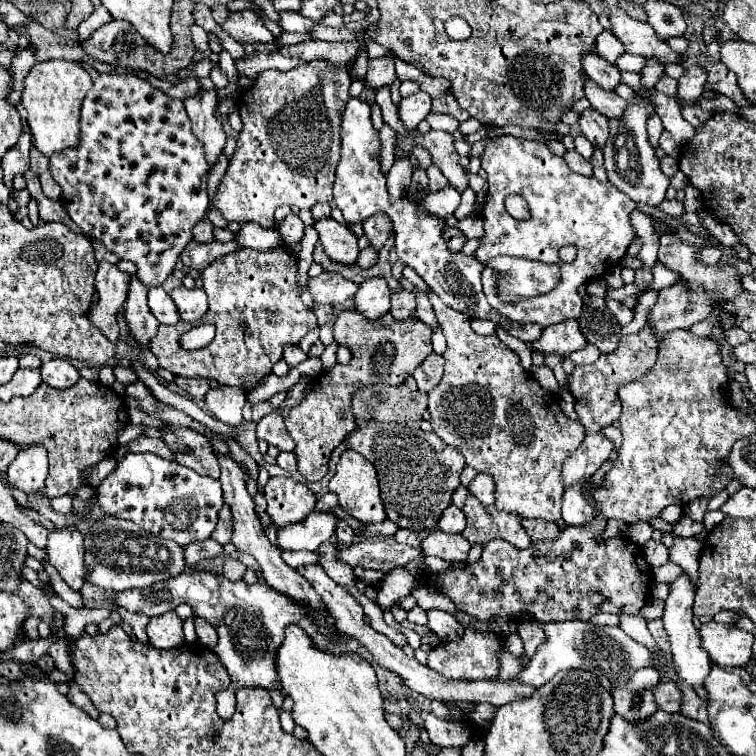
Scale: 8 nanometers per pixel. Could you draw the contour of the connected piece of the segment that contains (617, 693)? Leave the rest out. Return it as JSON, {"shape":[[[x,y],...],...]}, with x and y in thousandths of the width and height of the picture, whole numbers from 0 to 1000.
{"shape":[[[866,884],[843,886],[827,910],[808,913],[813,926],[813,944],[821,944],[829,955],[851,955],[869,942],[861,910],[874,899]]]}

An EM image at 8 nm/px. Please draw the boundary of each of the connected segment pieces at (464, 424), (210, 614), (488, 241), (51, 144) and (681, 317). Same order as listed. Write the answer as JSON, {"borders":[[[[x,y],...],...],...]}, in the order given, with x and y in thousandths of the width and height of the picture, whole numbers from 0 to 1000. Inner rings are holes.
{"borders":[[[[567,386],[567,399],[591,450],[591,463],[586,468],[589,495],[581,511],[567,519],[567,558],[573,561],[575,574],[589,587],[604,593],[615,603],[618,616],[626,616],[631,624],[642,624],[655,635],[655,667],[660,675],[737,693],[742,688],[742,656],[747,648],[742,640],[742,616],[747,606],[771,585],[771,563],[753,556],[742,545],[737,524],[721,519],[713,505],[687,484],[684,468],[673,463],[655,442],[628,442],[620,431],[620,421],[589,405],[573,386]]],[[[242,757],[231,765],[224,765],[221,770],[208,770],[197,778],[176,778],[176,780],[157,783],[155,791],[152,791],[152,804],[168,804],[171,810],[192,810],[197,815],[210,815],[216,810],[231,807],[237,799],[255,802],[261,815],[271,817],[287,833],[290,847],[287,847],[282,862],[287,865],[287,870],[292,870],[292,878],[298,878],[298,886],[300,886],[306,905],[311,910],[345,907],[351,913],[369,913],[372,918],[377,918],[372,913],[372,905],[369,905],[369,897],[366,897],[364,868],[366,868],[366,860],[369,860],[372,847],[377,841],[377,828],[382,828],[385,823],[393,823],[396,817],[401,817],[406,812],[401,802],[390,799],[385,791],[377,791],[374,786],[356,778],[353,772],[343,772],[343,770],[340,772],[324,772],[321,767],[306,770],[295,762],[282,762],[276,757]],[[313,804],[319,804],[321,815],[313,815]]],[[[663,180],[663,183],[644,188],[642,201],[636,204],[636,222],[644,228],[647,254],[644,254],[644,262],[642,262],[642,270],[636,278],[642,310],[639,310],[636,323],[634,323],[634,336],[628,333],[628,341],[634,341],[634,347],[644,349],[649,341],[668,336],[668,339],[697,341],[697,344],[721,347],[721,349],[742,349],[742,344],[737,339],[739,328],[747,323],[758,323],[763,328],[763,344],[755,349],[742,349],[739,378],[734,378],[721,392],[697,394],[697,397],[689,397],[684,402],[668,402],[660,397],[656,386],[657,360],[649,357],[647,352],[642,352],[639,354],[639,386],[647,397],[649,407],[655,407],[657,413],[663,413],[665,418],[671,418],[679,426],[716,429],[718,434],[729,431],[729,429],[747,426],[747,423],[763,423],[769,415],[769,407],[771,407],[771,397],[763,386],[766,378],[779,373],[782,368],[798,365],[806,352],[816,349],[829,336],[832,323],[843,312],[837,299],[832,296],[832,283],[837,280],[837,265],[829,262],[829,257],[816,254],[816,249],[808,241],[792,241],[787,233],[776,235],[776,233],[755,228],[745,209],[726,201],[724,190],[702,188],[702,185],[692,185],[692,183],[681,183],[681,180]],[[673,257],[689,257],[697,265],[697,270],[702,275],[700,291],[681,291],[668,280],[668,262]]],[[[65,79],[52,82],[33,103],[30,119],[30,143],[36,146],[36,164],[46,188],[46,196],[67,209],[75,201],[97,196],[104,190],[104,148],[112,124],[118,122],[123,106],[118,95],[102,82]]],[[[893,310],[874,312],[872,347],[880,349],[885,357],[896,360],[901,365],[901,370],[890,378],[874,381],[872,394],[869,394],[866,405],[861,407],[858,429],[864,431],[869,447],[874,447],[890,437],[911,437],[919,426],[938,421],[943,402],[951,402],[951,434],[964,437],[972,431],[972,418],[962,415],[962,410],[956,410],[959,399],[967,399],[972,394],[972,389],[983,386],[980,362],[975,360],[972,349],[956,349],[956,352],[954,349],[946,349],[946,352],[930,349],[925,344],[925,328],[903,320]]]]}

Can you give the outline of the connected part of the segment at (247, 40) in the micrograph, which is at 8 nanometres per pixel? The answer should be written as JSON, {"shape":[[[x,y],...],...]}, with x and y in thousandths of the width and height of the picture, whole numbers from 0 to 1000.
{"shape":[[[319,13],[306,16],[300,29],[295,32],[295,40],[306,45],[316,58],[358,58],[364,56],[361,45],[351,37],[345,24],[335,13]]]}

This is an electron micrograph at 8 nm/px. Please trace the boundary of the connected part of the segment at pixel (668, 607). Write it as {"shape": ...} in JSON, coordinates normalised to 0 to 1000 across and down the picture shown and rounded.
{"shape":[[[903,759],[893,770],[888,770],[888,786],[880,794],[877,825],[880,825],[885,852],[888,852],[888,876],[890,876],[896,894],[901,897],[901,905],[914,907],[914,910],[925,910],[925,907],[930,907],[933,897],[938,894],[940,873],[938,873],[938,865],[933,860],[927,860],[925,836],[917,828],[917,791],[919,791],[919,780],[917,780],[909,759]]]}

